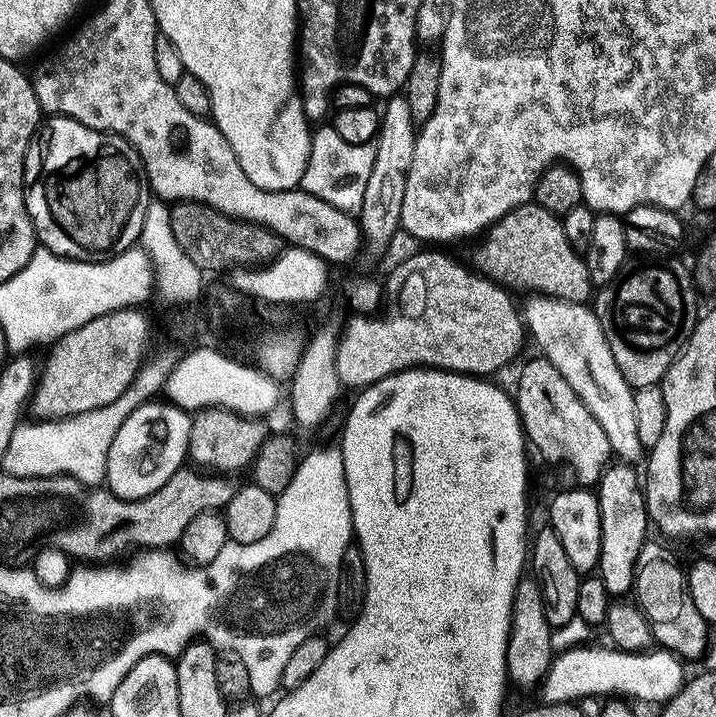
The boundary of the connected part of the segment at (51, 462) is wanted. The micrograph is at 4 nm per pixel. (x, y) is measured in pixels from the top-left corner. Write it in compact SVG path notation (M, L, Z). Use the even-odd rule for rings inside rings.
M143 383L133 384L118 402L81 416L71 416L68 420L51 422L21 423L14 430L14 438L10 438L10 450L6 450L6 458L2 468L7 475L18 478L50 478L51 476L69 476L77 485L85 484L88 490L96 490L100 484L109 479L110 461L114 438L118 438L118 430L144 404L153 399L152 392L143 388Z

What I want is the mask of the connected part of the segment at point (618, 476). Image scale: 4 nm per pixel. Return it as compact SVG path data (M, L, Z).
M616 462L604 473L598 485L598 495L604 518L603 550L598 577L605 583L613 597L624 598L636 586L636 574L644 554L644 545L649 543L648 502L642 487L642 476L631 464Z

